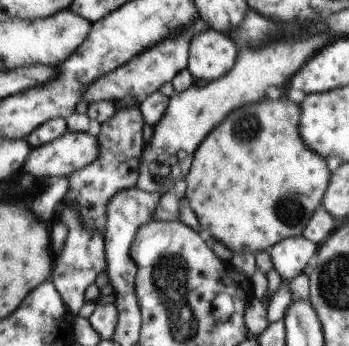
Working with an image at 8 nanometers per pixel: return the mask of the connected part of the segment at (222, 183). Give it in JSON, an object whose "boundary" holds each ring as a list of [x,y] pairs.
{"boundary":[[[285,95],[272,101],[272,99],[262,99],[262,101],[256,101],[256,103],[250,103],[250,105],[242,105],[234,111],[228,113],[228,117],[208,134],[208,137],[202,141],[198,146],[198,149],[194,152],[191,168],[185,177],[187,183],[187,190],[185,198],[188,200],[190,209],[194,211],[198,223],[200,223],[200,229],[209,241],[220,242],[225,245],[232,252],[252,252],[259,253],[267,251],[274,244],[282,241],[286,238],[302,236],[302,231],[308,221],[312,217],[312,214],[316,211],[316,208],[320,207],[321,201],[328,187],[328,182],[331,176],[331,172],[328,170],[328,165],[323,157],[320,157],[318,153],[310,151],[306,147],[306,143],[302,141],[300,133],[298,133],[298,123],[300,121],[300,104],[296,104],[291,100],[288,100]]]}

